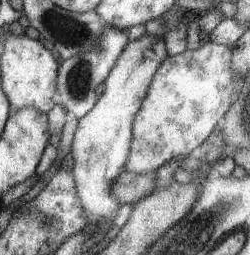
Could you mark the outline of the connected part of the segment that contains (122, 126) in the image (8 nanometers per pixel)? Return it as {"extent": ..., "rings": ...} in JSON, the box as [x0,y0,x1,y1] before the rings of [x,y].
{"extent":[70,33,169,237],"rings":[[[145,33],[141,38],[129,41],[116,60],[112,71],[104,79],[104,92],[94,107],[78,120],[71,137],[70,152],[74,159],[72,175],[78,189],[78,199],[84,215],[84,227],[90,237],[111,229],[118,200],[112,195],[112,183],[126,170],[132,143],[133,121],[146,99],[152,78],[164,59],[169,56],[163,38]]]}

